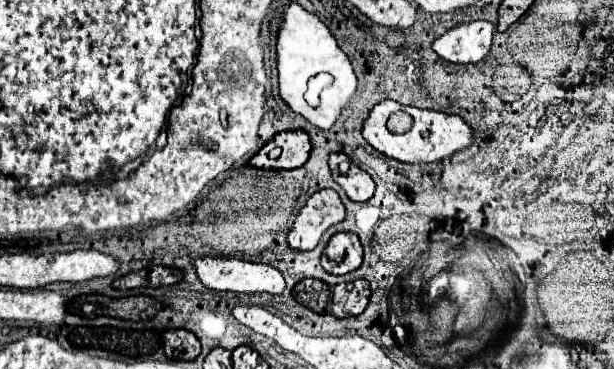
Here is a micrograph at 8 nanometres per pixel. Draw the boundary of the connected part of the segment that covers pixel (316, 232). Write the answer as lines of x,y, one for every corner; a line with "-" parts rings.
324,188
324,190
314,192
304,204
304,208
300,210
288,234
290,248
312,250
318,244
324,230
342,222
344,216
346,216
344,204
334,190

